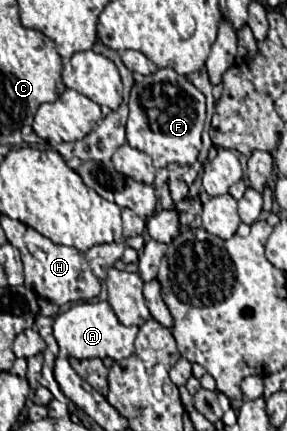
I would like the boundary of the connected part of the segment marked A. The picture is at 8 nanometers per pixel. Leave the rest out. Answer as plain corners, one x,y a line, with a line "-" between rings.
108,301
98,303
78,303
70,307
68,311
56,315
54,319
54,337
60,345
60,349
66,349
70,357
76,359
104,359
112,357
114,361
126,359
134,353
134,339
136,339
138,327
126,327
118,321
114,309
108,305

